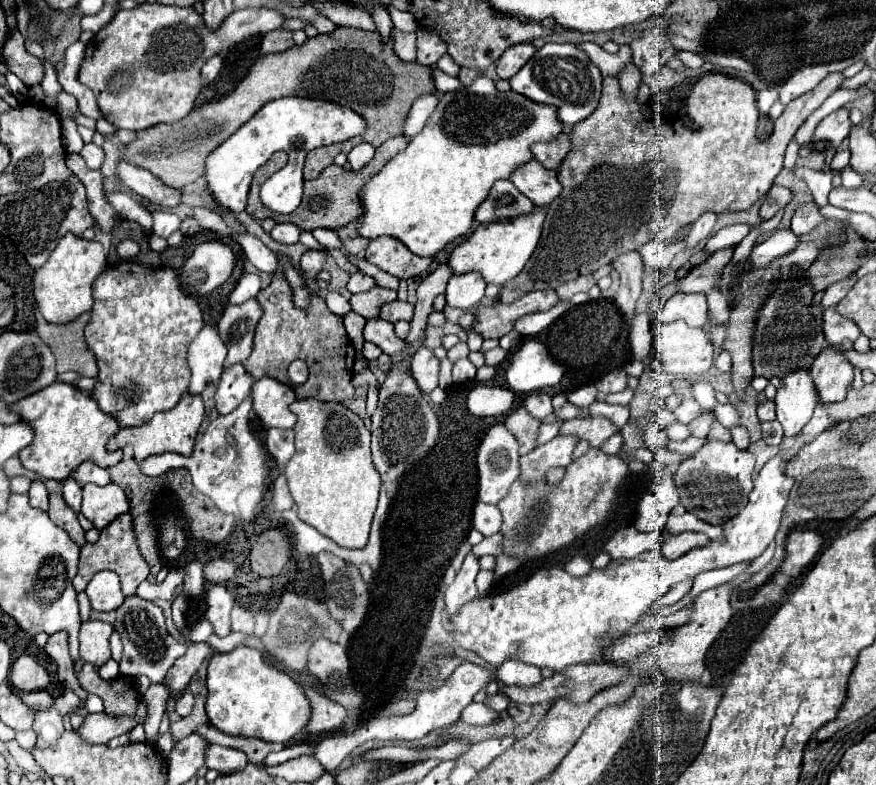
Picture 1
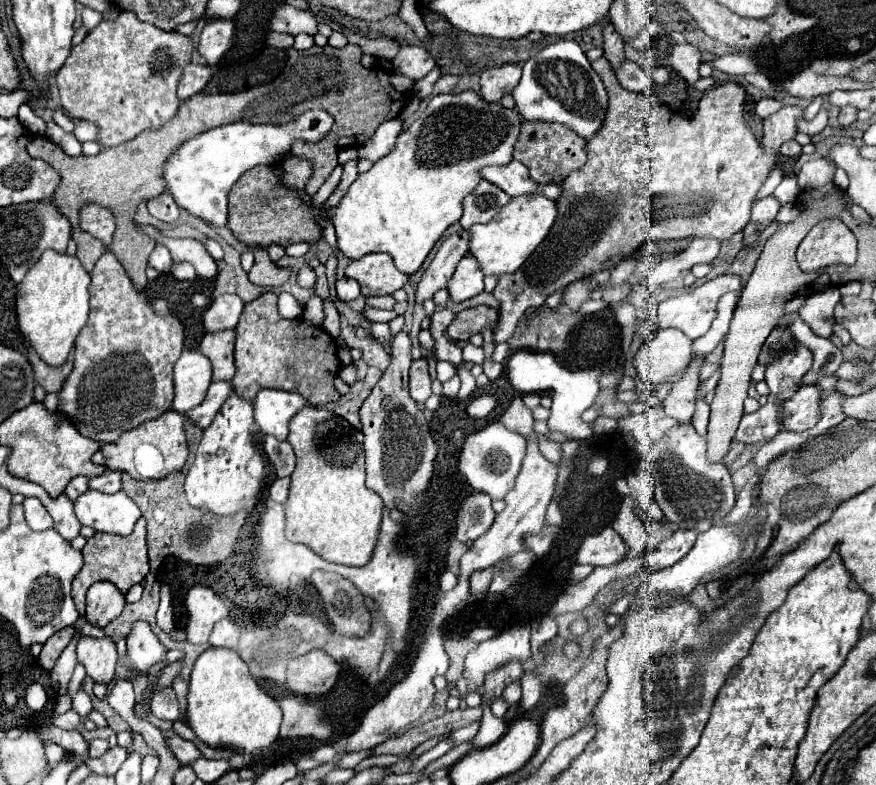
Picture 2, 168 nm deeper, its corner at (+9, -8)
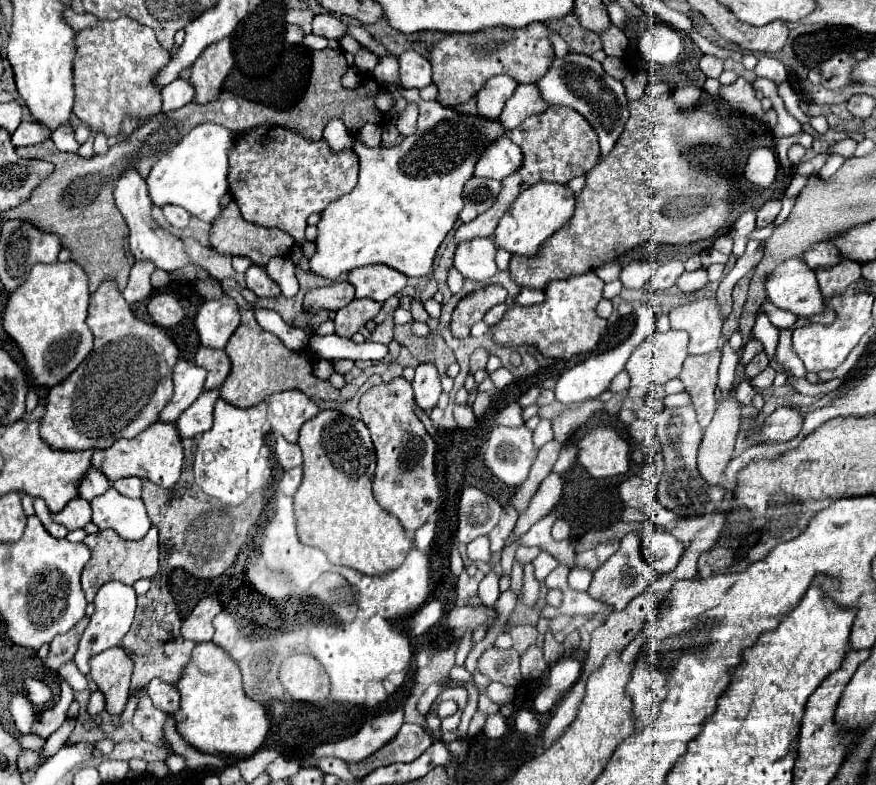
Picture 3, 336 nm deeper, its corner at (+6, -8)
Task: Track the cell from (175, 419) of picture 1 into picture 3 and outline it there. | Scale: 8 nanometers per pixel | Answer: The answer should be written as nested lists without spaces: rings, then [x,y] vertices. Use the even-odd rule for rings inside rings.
[[[153,423],[145,431],[141,431],[135,439],[119,439],[109,449],[99,449],[93,453],[91,465],[101,471],[111,483],[121,477],[141,477],[149,479],[159,487],[171,487],[177,483],[181,475],[181,463],[183,463],[183,447],[181,437],[177,433],[177,427],[173,423]]]

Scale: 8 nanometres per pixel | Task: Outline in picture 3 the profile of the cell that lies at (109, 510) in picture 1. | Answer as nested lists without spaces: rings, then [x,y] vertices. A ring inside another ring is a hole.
[[[109,487],[91,501],[93,523],[99,529],[113,529],[123,539],[141,539],[147,535],[151,521],[141,499],[129,499]]]

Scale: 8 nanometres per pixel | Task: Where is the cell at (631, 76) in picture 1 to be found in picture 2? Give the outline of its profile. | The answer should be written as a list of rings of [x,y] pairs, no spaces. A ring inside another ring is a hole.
[[[608,25],[604,31],[604,55],[606,55],[606,59],[614,71],[618,71],[618,67],[626,61],[624,43],[620,41],[620,37],[616,37],[614,25]]]

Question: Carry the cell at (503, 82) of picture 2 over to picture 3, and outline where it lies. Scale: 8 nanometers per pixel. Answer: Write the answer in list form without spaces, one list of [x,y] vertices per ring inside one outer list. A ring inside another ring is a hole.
[[[507,75],[491,77],[481,87],[481,91],[477,93],[477,111],[479,111],[479,115],[495,121],[501,115],[501,109],[503,109],[505,101],[511,97],[511,93],[515,91],[515,87],[517,87],[517,81],[507,77]]]

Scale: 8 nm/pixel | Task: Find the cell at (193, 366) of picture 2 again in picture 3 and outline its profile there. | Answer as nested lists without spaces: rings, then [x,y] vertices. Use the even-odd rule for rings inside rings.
[[[179,361],[173,369],[173,383],[175,383],[173,397],[159,413],[159,421],[165,423],[175,423],[179,415],[203,393],[205,369],[197,367],[191,361]]]

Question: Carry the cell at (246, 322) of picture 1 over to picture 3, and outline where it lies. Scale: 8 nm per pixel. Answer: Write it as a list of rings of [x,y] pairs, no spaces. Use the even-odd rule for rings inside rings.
[[[199,347],[193,363],[207,369],[205,389],[219,389],[231,371],[231,361],[223,349]]]

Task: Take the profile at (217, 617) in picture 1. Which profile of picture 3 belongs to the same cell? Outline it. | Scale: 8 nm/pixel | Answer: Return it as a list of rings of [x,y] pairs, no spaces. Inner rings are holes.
[[[201,599],[197,607],[191,611],[191,615],[181,625],[181,635],[193,643],[211,641],[215,629],[213,629],[213,617],[221,611],[221,605],[215,599]]]

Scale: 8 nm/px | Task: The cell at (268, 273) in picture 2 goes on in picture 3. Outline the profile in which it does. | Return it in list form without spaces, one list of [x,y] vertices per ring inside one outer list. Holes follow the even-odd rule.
[[[251,265],[245,271],[245,285],[251,289],[257,297],[279,297],[279,287],[265,275],[265,269],[259,265]]]

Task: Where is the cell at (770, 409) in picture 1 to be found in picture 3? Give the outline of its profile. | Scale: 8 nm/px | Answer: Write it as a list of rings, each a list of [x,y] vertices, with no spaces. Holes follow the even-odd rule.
[[[741,379],[737,383],[737,401],[739,403],[745,403],[745,405],[751,405],[751,397],[755,395],[755,389],[751,386],[751,383],[747,379]]]

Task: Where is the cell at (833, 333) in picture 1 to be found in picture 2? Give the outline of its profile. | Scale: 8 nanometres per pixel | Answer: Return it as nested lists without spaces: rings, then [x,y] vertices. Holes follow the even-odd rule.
[[[828,287],[810,295],[808,303],[800,307],[800,317],[818,337],[834,337],[834,305],[840,301],[840,297],[842,295],[836,287]]]

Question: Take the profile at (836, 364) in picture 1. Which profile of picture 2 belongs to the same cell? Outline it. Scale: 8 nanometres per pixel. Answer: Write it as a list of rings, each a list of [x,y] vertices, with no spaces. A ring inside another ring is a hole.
[[[802,385],[796,397],[784,407],[784,425],[788,431],[804,431],[820,421],[822,389],[818,385]]]

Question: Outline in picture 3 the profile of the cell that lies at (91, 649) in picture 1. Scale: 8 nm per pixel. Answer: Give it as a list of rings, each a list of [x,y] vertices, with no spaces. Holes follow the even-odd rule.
[[[111,647],[99,657],[91,659],[91,677],[99,691],[105,695],[105,709],[111,715],[121,715],[125,711],[131,687],[133,661],[121,647]]]

